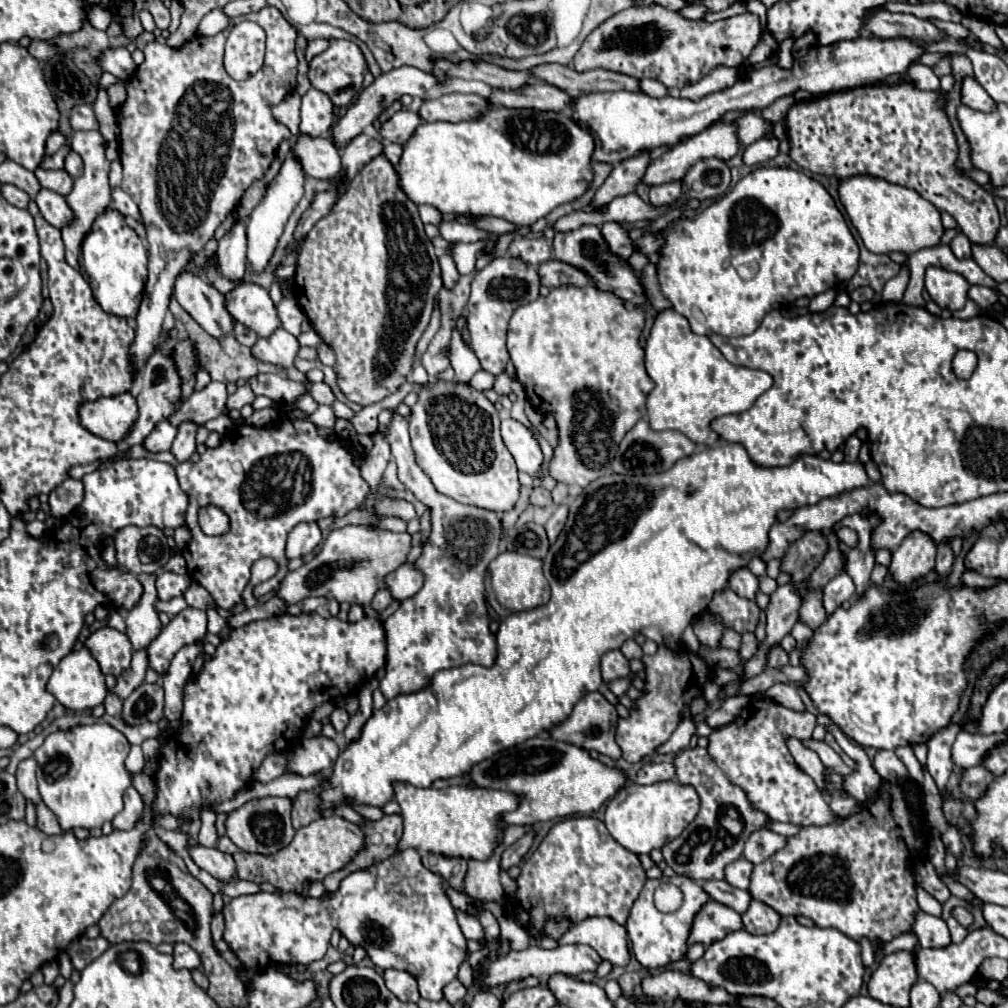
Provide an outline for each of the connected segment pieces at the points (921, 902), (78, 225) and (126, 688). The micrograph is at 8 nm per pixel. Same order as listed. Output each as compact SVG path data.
M916 887L916 897L918 897L918 907L924 913L930 913L930 915L936 915L936 917L942 913L942 905L932 895L928 895L922 887Z
M76 131L72 135L72 149L82 157L84 161L84 173L74 179L72 191L66 195L66 203L72 211L72 221L70 225L64 225L62 231L62 241L66 247L66 263L74 269L78 269L78 255L80 255L80 245L82 237L86 237L86 229L94 223L94 217L102 213L110 205L110 183L108 183L108 169L110 161L104 155L104 139L100 131Z
M138 651L132 655L132 663L130 667L116 677L116 685L114 685L114 693L120 697L120 699L126 699L142 681L144 681L144 675L146 675L146 669L148 669L148 661L146 661L146 651Z

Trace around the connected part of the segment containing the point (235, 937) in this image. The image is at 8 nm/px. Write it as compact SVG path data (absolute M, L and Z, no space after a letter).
M404 849L394 851L388 859L378 861L370 865L368 869L354 871L348 877L344 877L336 891L324 891L320 899L304 897L296 891L280 891L280 893L254 893L254 895L242 895L230 901L230 905L224 907L224 919L226 919L226 931L224 939L230 943L232 951L238 955L238 959L244 963L246 971L240 971L242 981L248 979L248 971L252 969L264 969L270 963L278 965L296 965L296 963L312 963L326 955L330 937L334 929L340 931L342 937L350 941L350 945L360 945L366 949L372 963L380 969L402 969L416 977L420 995L430 1001L442 999L442 987L456 979L456 973L466 959L466 937L460 931L456 909L452 907L448 895L446 895L446 881L440 873L432 873L424 869L420 861L420 853L416 849Z

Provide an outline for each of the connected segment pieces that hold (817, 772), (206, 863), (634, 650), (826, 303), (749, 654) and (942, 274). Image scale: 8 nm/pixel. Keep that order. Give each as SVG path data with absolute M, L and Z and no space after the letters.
M790 739L790 741L788 741L788 747L790 747L790 753L792 753L794 761L798 763L798 767L800 767L802 771L806 771L810 777L814 777L816 785L822 789L822 785L826 783L824 777L822 777L824 765L822 765L820 757L816 755L816 751L812 751L810 747L802 745L802 741L798 741L798 739Z
M190 845L188 849L188 855L192 857L192 861L208 871L212 877L216 877L218 881L224 881L224 883L230 883L230 881L236 881L234 877L234 859L232 855L228 853L222 853L218 849L208 849L204 845Z
M626 641L624 645L622 645L622 649L620 649L622 653L624 653L624 657L626 659L640 659L644 653L642 653L642 647L636 643L636 641Z
M830 289L830 291L826 291L826 293L820 293L820 295L816 295L816 297L810 299L808 309L810 309L810 311L816 311L816 313L826 311L828 307L832 307L834 297L836 297L836 291L834 291L834 289Z
M746 632L742 634L741 646L738 650L743 661L748 661L754 656L758 646L758 640L754 633Z
M930 267L924 275L924 287L940 309L958 311L968 299L966 293L970 289L970 283L960 273L946 271L942 267Z

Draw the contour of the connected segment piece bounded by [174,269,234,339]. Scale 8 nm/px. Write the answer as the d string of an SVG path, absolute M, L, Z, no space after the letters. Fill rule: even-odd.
M186 269L180 271L174 283L174 297L208 335L216 339L232 335L234 321L224 309L224 295L202 277Z

